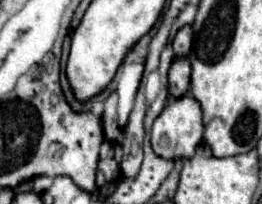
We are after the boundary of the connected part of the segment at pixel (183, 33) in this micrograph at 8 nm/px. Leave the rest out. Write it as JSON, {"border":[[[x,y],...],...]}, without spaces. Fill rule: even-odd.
{"border":[[[186,25],[178,31],[174,43],[172,43],[172,49],[174,49],[174,55],[176,57],[186,57],[190,53],[190,45],[192,45],[192,27]]]}

